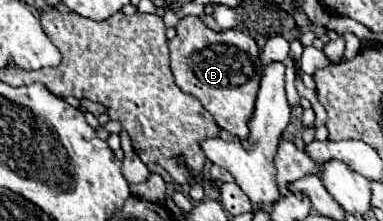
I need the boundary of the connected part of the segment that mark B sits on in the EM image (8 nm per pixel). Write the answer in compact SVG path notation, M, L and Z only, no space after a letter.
M186 16L176 26L176 38L168 40L170 70L176 86L196 96L202 106L214 116L216 124L232 136L248 136L248 120L252 116L258 84L262 78L262 64L258 46L252 36L240 30L216 32L204 26L196 16Z

